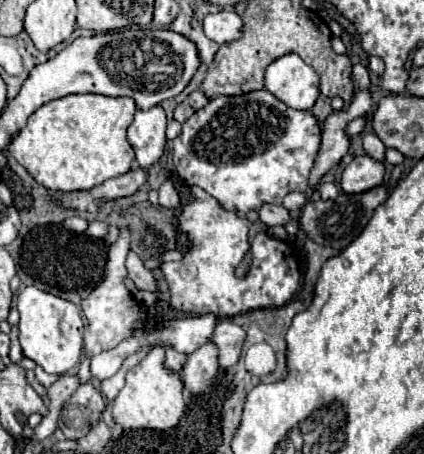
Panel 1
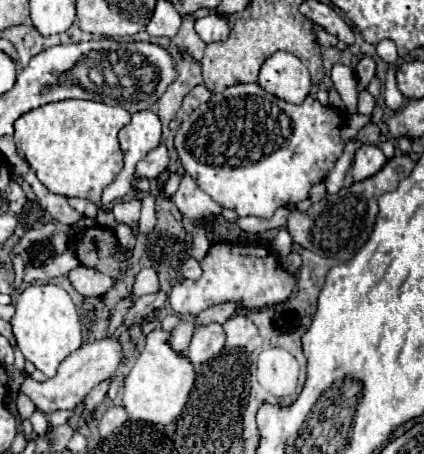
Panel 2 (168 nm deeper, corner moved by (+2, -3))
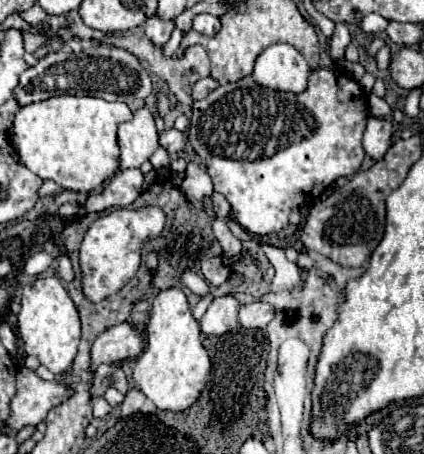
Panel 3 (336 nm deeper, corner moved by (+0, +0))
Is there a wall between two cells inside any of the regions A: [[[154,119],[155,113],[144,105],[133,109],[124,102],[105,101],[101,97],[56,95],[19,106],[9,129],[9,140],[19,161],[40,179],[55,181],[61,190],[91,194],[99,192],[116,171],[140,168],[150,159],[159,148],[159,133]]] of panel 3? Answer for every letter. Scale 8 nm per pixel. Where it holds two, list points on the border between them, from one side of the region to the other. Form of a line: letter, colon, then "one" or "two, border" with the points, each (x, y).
A: two, border (133, 109), (132, 118), (123, 122), (116, 130), (119, 148), (119, 169)

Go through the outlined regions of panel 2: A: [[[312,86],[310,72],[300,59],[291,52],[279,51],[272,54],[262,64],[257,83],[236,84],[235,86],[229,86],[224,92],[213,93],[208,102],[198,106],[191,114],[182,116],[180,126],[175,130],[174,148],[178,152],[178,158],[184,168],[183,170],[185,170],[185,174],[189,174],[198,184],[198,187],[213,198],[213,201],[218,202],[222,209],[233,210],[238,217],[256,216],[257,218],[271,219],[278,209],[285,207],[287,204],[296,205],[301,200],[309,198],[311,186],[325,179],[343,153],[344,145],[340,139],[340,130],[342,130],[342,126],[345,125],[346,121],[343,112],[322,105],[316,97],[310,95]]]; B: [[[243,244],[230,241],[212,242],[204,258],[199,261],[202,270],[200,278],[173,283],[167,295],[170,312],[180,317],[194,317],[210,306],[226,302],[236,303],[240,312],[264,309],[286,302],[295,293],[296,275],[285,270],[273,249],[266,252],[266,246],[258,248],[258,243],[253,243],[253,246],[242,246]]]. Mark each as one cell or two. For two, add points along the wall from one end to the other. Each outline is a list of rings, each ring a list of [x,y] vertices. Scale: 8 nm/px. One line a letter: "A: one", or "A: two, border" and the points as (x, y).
A: two, border (256, 83), (289, 103), (297, 104), (309, 95)
B: one

